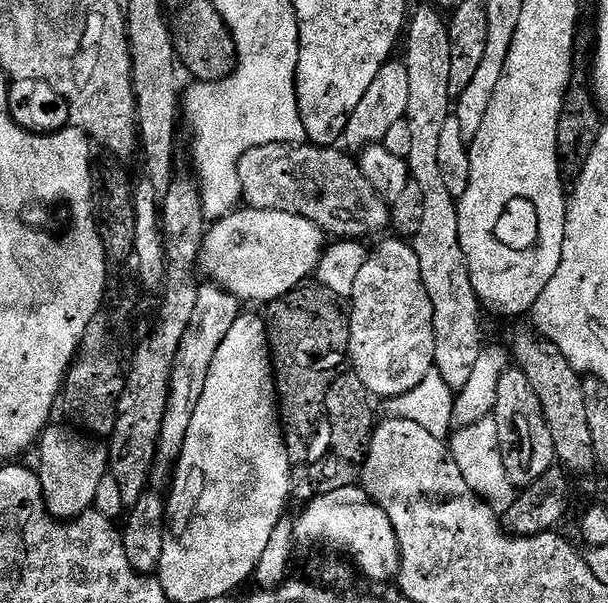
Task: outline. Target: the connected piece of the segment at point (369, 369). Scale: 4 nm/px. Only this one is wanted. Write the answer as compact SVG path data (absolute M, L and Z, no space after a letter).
M392 237L377 247L377 252L366 258L355 285L351 302L347 307L349 321L349 358L352 374L356 375L370 396L382 395L385 401L415 389L434 370L435 333L433 332L433 310L418 271L418 261L412 246L400 238Z

